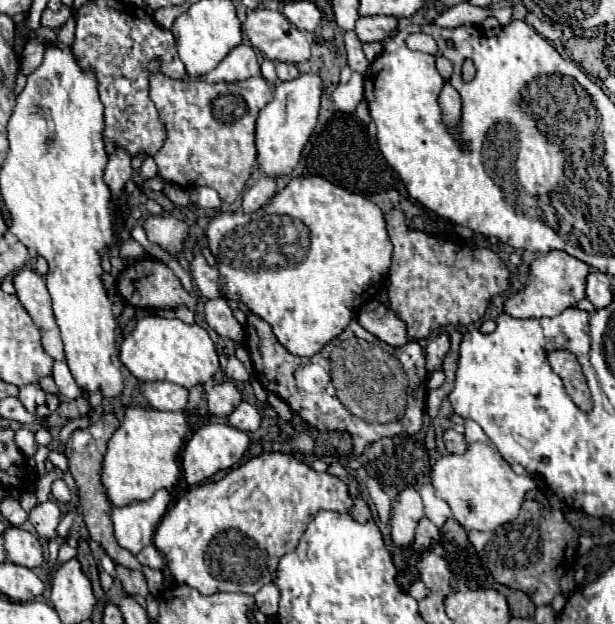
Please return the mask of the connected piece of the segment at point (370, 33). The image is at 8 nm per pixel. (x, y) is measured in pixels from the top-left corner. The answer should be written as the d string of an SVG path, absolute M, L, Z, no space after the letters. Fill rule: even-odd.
M366 16L358 18L354 32L362 42L382 42L396 30L398 18L394 16Z

